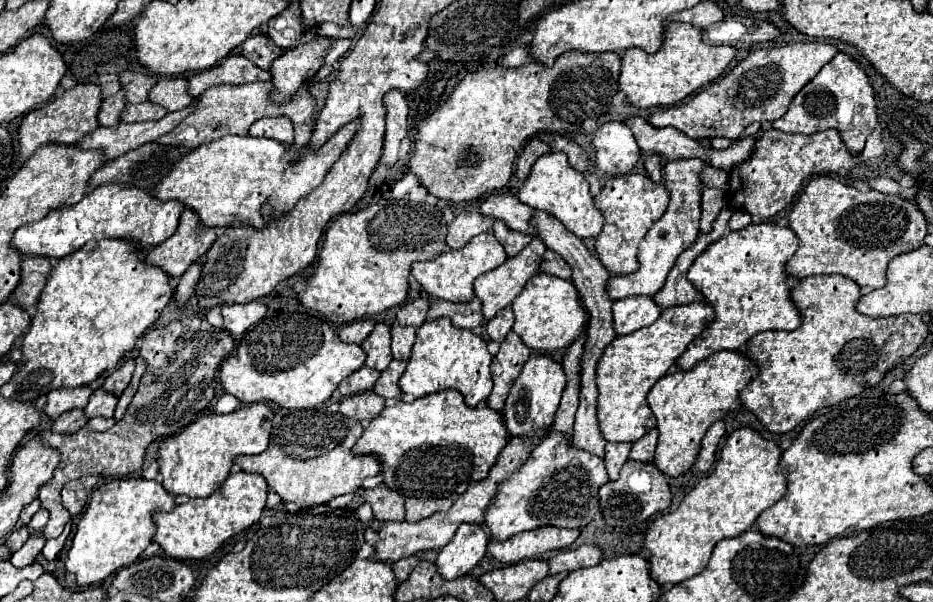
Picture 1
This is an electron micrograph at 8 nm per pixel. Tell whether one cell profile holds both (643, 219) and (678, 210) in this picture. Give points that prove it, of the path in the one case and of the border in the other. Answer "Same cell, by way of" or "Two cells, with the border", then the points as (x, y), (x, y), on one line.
Two cells, with the border (611, 276), (631, 274), (639, 268), (638, 252), (640, 242), (648, 233), (648, 230), (664, 215), (669, 206), (670, 195), (662, 182)

